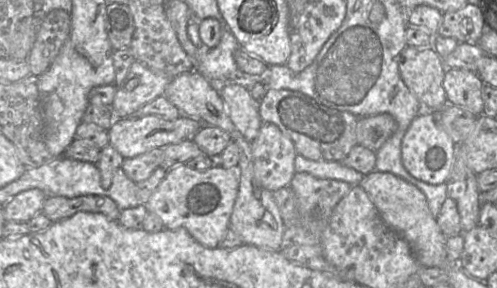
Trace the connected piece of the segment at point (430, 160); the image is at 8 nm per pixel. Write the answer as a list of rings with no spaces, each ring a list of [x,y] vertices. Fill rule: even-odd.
[[[422,108],[422,112],[413,119],[402,139],[402,164],[413,177],[425,183],[446,183],[455,159],[456,147],[457,144],[439,124],[436,113]]]

